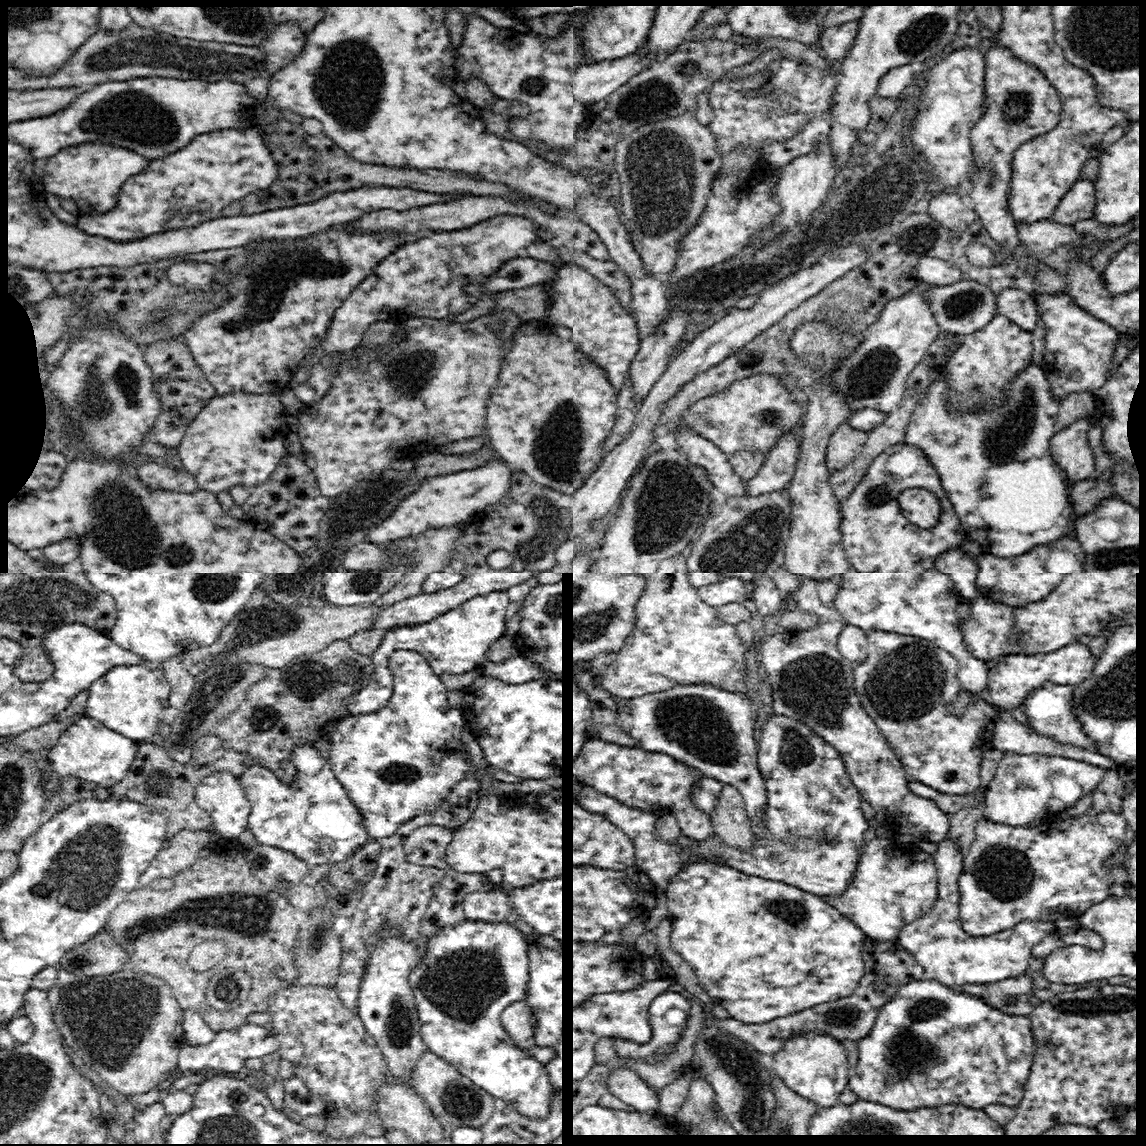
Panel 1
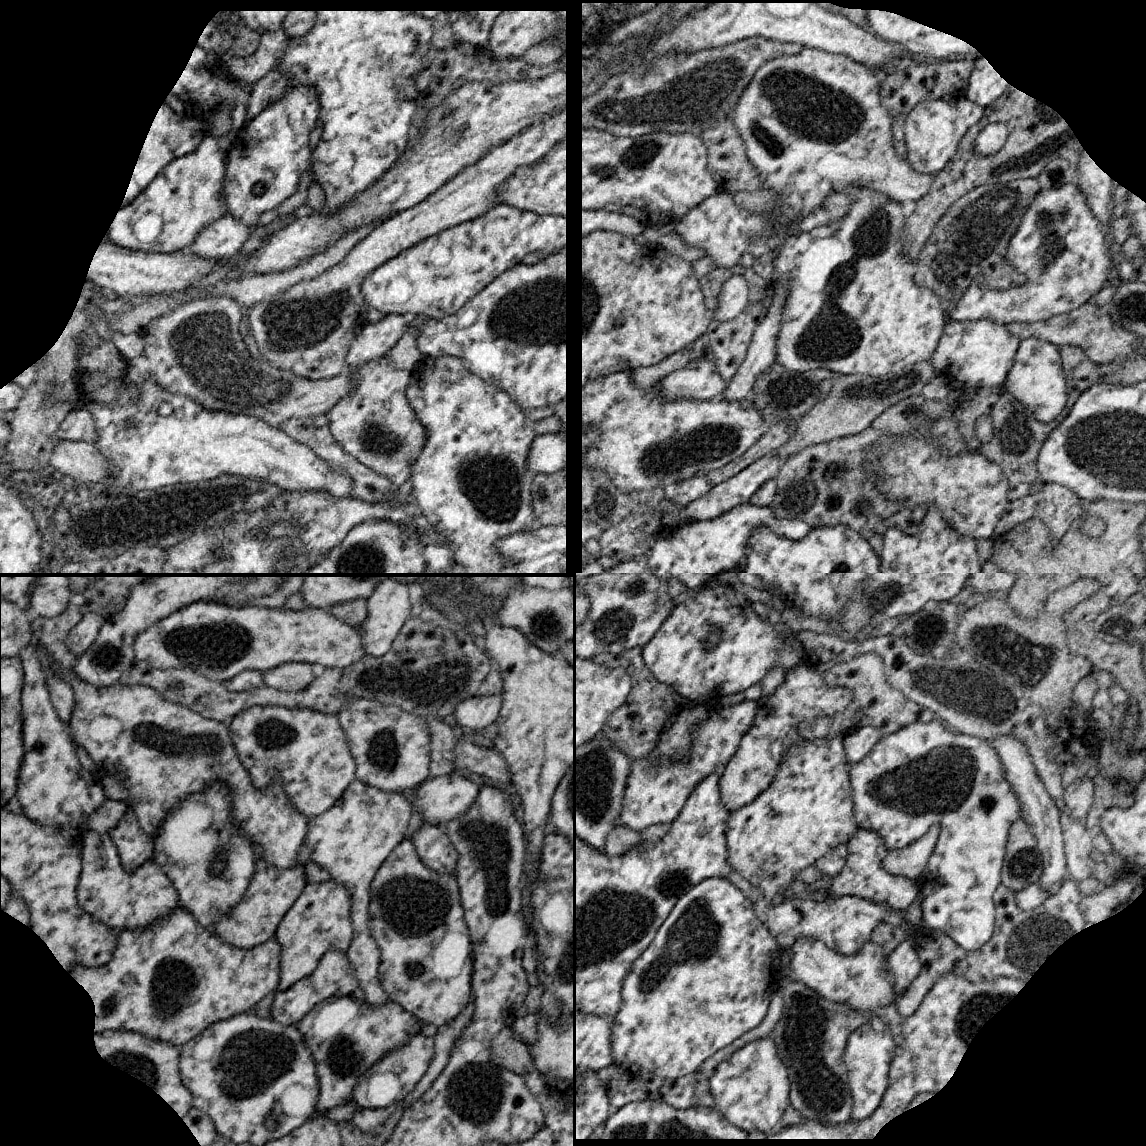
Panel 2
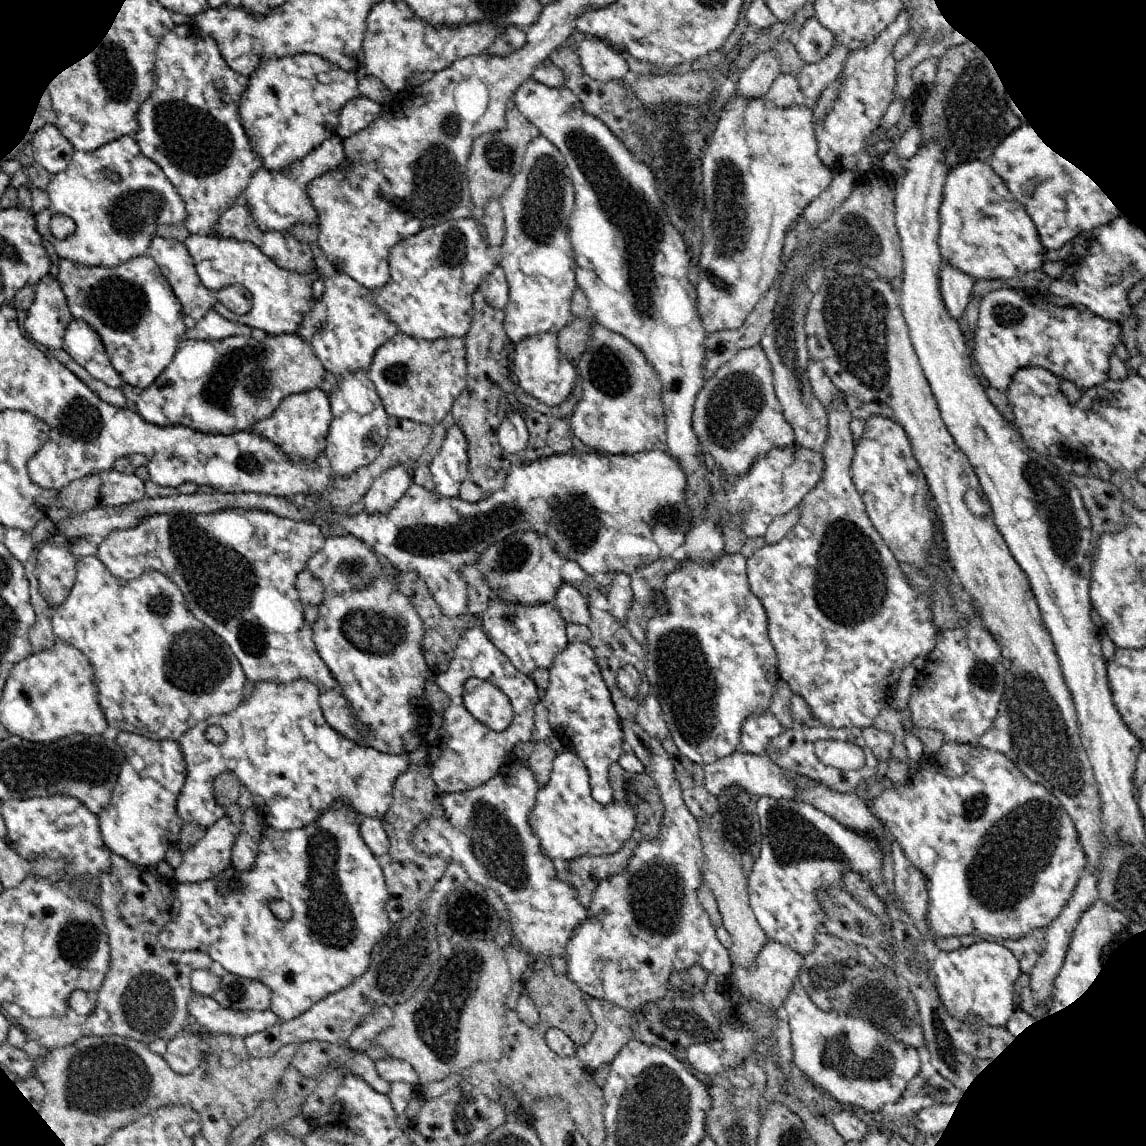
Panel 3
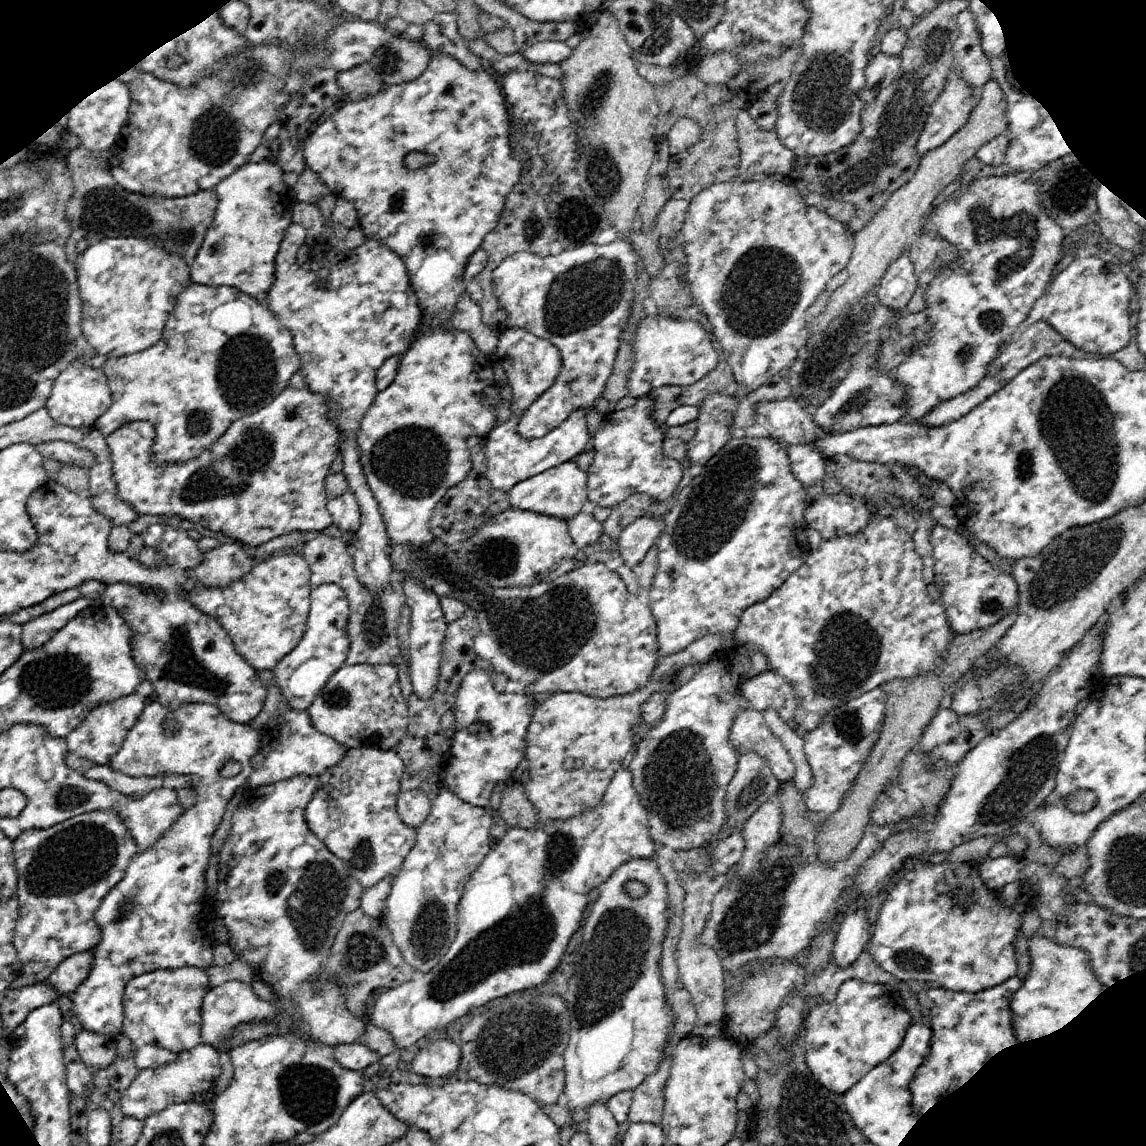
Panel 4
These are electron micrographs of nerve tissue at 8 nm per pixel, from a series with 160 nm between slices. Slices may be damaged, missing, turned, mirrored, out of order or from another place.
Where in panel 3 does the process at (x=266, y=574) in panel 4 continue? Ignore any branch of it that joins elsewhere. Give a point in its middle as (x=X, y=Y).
(x=297, y=426)

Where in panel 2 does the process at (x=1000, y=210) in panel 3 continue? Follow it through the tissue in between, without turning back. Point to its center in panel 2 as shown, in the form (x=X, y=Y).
(x=187, y=194)

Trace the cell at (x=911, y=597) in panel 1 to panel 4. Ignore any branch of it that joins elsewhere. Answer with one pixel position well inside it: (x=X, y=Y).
(x=291, y=746)

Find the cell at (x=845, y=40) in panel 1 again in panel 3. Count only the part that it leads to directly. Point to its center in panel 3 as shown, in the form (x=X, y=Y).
(x=814, y=42)

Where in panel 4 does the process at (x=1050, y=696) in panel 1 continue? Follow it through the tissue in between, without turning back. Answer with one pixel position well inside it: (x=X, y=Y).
(x=87, y=663)

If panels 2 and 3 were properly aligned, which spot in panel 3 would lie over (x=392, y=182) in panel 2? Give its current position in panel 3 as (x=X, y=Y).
(x=988, y=439)

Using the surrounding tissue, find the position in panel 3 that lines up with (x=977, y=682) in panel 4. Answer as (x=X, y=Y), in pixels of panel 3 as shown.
(x=990, y=598)

